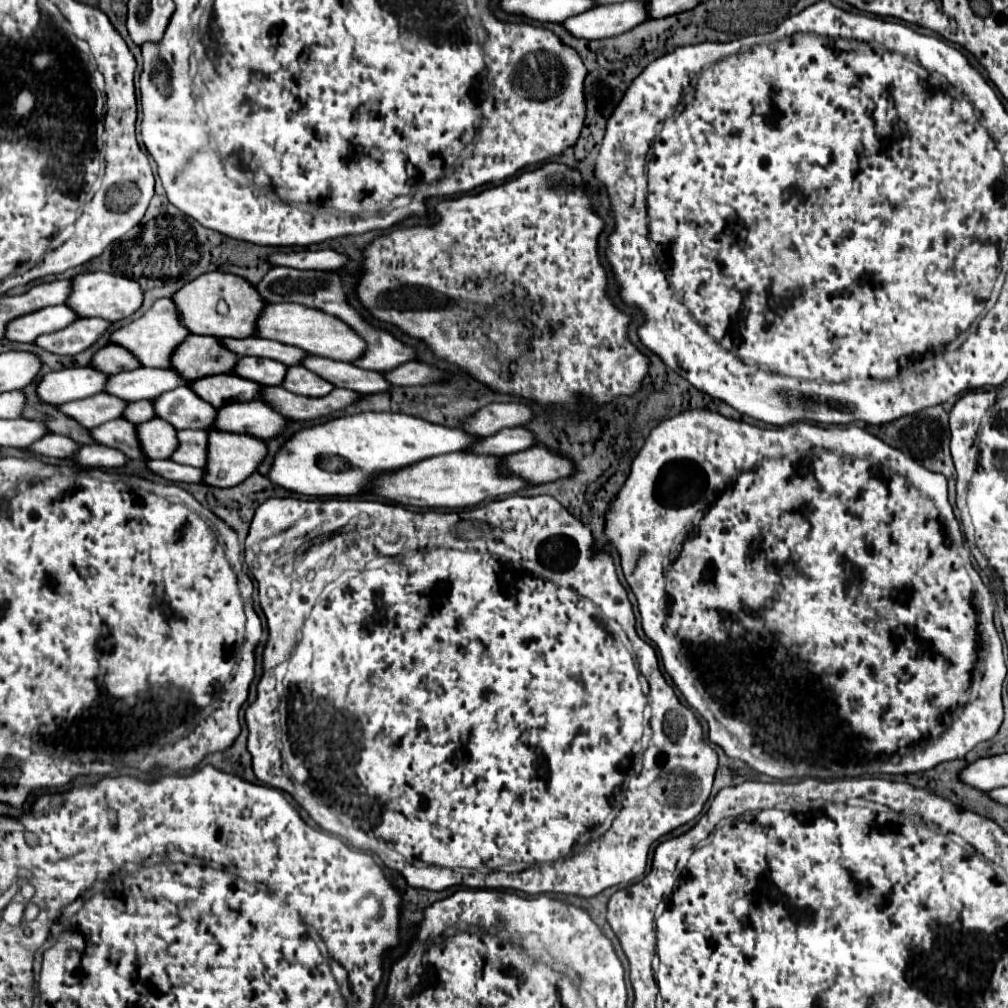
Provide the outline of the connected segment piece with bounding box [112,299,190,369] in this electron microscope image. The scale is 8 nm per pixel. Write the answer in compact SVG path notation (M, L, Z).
M158 299L150 311L146 311L140 319L124 325L112 335L112 343L118 343L130 349L144 367L170 367L170 357L174 349L182 345L182 341L190 335L188 329L182 329L182 321L178 321L178 309L174 309L174 301Z

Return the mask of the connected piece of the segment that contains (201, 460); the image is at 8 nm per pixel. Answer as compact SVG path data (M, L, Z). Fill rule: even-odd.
M178 431L180 447L172 455L172 461L178 461L180 465L192 465L202 467L206 465L206 447L208 447L208 431Z

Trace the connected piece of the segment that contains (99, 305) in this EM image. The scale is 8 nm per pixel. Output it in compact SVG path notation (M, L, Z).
M84 273L72 279L74 291L68 297L66 305L72 307L80 317L102 317L108 321L120 321L126 319L130 315L116 315L116 313L136 313L142 303L144 303L144 291L136 281L130 281L126 277L120 275L112 275L112 273Z

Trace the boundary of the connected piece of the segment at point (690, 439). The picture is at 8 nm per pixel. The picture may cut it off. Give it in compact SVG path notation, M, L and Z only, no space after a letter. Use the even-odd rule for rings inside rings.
M692 409L652 429L642 451L632 461L632 471L624 487L606 513L604 533L620 553L624 577L638 599L642 629L660 649L666 671L690 707L708 723L708 739L720 745L728 757L742 759L754 771L774 779L844 779L874 773L918 773L944 761L962 759L980 741L992 739L1004 719L1000 693L1006 679L1006 665L1002 641L992 623L994 605L988 609L976 599L974 592L983 592L987 587L971 564L954 511L950 523L948 515L936 507L936 501L948 501L944 475L926 471L910 455L904 455L854 425L816 427L810 423L794 423L788 427L762 429L722 417L714 411ZM690 539L700 539L700 543L690 543ZM736 615L744 615L744 621L736 619ZM686 639L702 639L700 643L710 639L748 643L734 643L734 647L684 647ZM726 715L746 721L748 725L722 725Z

